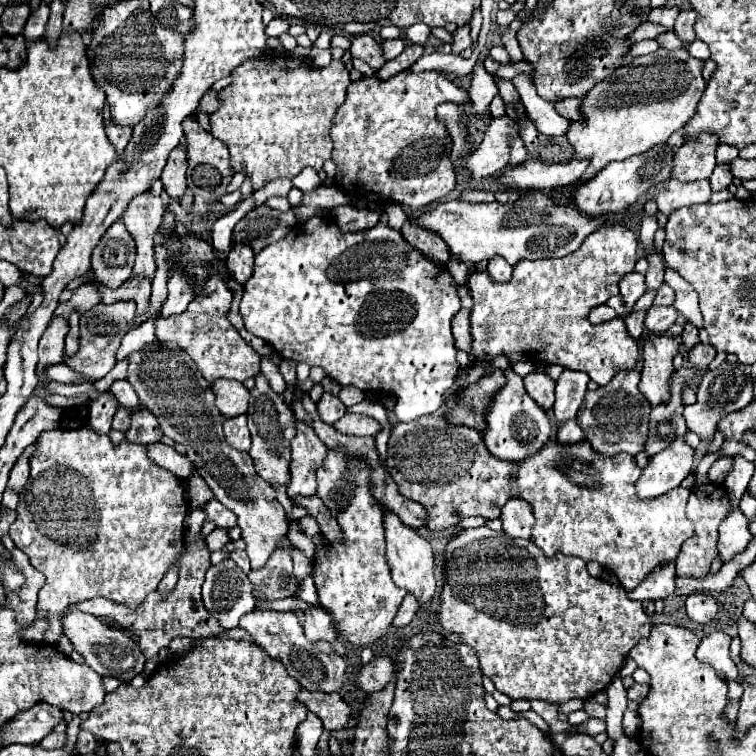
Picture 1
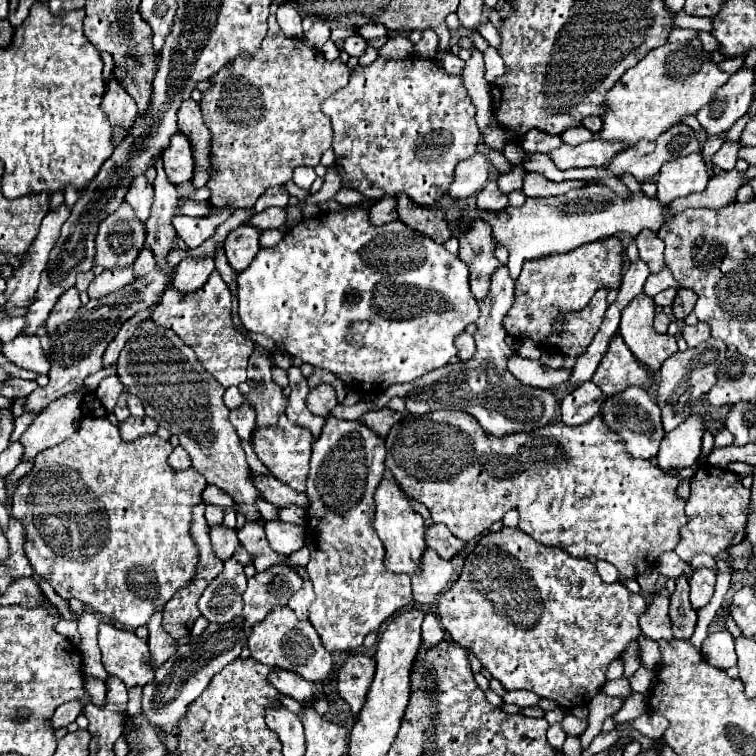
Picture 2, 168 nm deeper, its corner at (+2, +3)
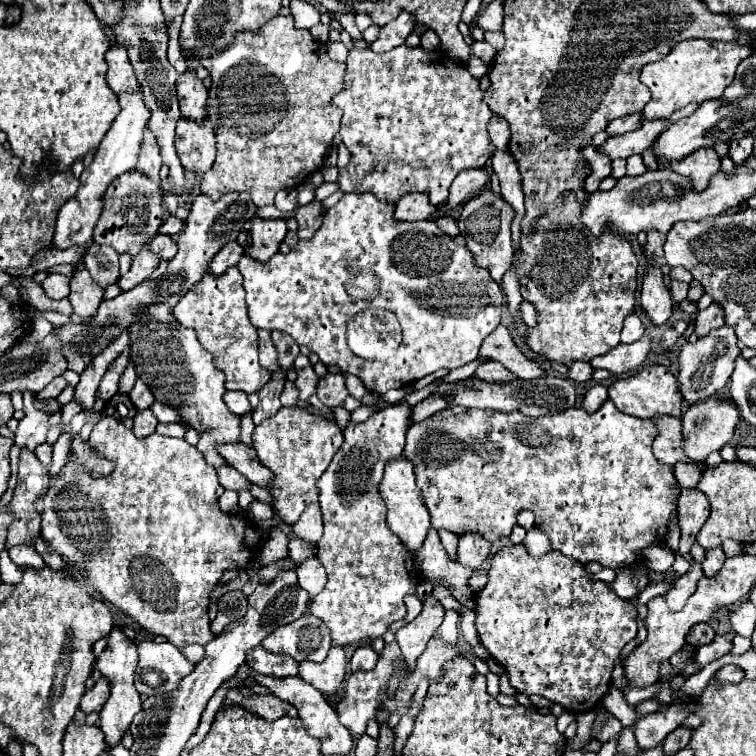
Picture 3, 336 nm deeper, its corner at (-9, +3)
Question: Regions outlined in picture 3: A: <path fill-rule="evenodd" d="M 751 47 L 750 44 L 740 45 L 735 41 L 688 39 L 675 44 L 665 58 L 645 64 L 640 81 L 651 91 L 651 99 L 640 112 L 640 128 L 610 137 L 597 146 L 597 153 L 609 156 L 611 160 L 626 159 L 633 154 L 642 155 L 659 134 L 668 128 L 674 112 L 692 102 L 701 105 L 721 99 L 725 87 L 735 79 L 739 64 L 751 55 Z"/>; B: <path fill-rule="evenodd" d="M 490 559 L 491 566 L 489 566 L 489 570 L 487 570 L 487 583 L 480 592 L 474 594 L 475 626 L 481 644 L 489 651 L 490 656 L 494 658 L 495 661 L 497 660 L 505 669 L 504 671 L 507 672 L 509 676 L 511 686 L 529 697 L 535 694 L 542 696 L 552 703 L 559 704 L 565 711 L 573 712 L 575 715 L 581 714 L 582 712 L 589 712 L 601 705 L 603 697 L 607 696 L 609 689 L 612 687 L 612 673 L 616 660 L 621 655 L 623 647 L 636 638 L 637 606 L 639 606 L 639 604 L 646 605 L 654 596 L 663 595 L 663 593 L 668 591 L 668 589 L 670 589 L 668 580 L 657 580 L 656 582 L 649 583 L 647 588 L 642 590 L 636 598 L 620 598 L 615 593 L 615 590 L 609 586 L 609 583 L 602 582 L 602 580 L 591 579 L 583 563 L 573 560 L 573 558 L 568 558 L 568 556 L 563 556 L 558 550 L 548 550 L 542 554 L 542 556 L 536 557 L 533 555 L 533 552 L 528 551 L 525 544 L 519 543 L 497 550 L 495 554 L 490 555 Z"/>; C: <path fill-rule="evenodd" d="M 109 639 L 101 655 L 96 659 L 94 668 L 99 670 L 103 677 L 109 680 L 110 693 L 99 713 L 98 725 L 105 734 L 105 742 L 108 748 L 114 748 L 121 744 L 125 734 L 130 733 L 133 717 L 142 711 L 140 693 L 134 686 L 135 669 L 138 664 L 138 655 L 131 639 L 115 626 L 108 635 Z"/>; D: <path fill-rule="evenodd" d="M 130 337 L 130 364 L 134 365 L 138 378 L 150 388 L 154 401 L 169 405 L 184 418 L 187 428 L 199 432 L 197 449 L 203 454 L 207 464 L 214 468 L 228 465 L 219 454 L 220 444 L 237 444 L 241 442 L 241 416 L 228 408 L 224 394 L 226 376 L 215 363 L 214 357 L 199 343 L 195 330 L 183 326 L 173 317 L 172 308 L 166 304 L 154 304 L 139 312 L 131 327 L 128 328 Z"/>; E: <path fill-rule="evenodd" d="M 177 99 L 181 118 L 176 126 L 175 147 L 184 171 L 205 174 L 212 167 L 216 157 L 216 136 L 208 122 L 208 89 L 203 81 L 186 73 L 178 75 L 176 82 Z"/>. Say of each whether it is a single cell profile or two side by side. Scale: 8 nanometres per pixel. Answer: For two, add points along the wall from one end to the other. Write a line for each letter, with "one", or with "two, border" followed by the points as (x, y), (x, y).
A: two, border (640, 123), (657, 119), (662, 119), (668, 123)
B: one
C: one
D: one
E: two, border (181, 117), (195, 122), (207, 121)

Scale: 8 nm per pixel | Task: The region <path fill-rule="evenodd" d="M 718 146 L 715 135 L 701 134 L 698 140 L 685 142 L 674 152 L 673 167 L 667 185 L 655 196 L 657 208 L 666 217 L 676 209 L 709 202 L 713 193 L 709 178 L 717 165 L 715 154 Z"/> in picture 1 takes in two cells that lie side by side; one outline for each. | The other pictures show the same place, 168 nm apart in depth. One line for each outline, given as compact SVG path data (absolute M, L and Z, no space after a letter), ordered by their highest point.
M701 134L698 140L685 142L674 152L668 180L694 182L709 179L717 165L715 154L718 146L718 138L711 134Z
M671 179L666 187L656 194L655 201L659 211L668 217L676 209L709 202L712 193L709 179L694 182Z

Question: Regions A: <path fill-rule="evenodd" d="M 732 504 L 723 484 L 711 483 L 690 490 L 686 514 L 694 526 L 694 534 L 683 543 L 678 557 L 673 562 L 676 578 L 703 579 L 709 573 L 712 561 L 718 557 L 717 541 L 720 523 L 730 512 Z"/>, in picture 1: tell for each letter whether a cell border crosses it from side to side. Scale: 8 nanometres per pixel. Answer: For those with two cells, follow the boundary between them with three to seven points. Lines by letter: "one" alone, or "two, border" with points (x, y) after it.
A: one

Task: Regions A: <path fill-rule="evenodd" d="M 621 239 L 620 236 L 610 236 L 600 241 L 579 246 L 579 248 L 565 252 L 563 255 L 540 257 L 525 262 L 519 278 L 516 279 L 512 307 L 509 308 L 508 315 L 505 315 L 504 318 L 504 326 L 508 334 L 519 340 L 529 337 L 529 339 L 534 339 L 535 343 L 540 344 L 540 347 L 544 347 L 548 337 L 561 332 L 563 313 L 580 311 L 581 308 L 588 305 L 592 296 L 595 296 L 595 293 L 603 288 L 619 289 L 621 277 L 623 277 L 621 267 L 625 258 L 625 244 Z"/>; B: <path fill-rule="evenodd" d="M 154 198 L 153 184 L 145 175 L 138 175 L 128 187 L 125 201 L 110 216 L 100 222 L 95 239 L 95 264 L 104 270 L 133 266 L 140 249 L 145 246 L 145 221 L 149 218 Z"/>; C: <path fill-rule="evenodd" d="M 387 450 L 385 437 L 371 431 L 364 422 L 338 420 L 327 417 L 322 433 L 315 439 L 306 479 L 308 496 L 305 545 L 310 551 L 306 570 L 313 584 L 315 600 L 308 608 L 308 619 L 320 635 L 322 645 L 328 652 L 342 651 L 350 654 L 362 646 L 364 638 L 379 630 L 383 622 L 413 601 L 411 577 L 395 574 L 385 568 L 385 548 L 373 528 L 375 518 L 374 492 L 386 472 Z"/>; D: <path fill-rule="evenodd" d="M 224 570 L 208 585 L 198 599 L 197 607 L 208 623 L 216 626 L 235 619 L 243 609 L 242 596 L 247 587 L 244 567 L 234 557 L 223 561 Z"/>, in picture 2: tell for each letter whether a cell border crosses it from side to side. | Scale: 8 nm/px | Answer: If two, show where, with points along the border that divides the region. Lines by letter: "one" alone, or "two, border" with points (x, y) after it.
A: one
B: two, border (125, 201), (132, 208), (135, 215), (144, 223)
C: one
D: one

